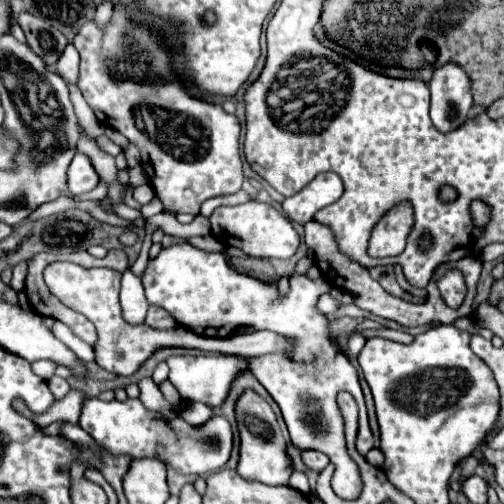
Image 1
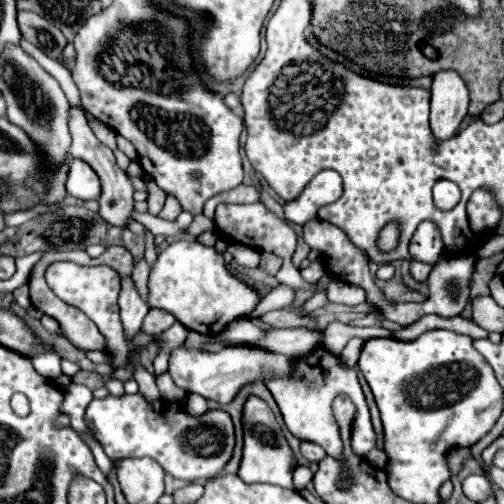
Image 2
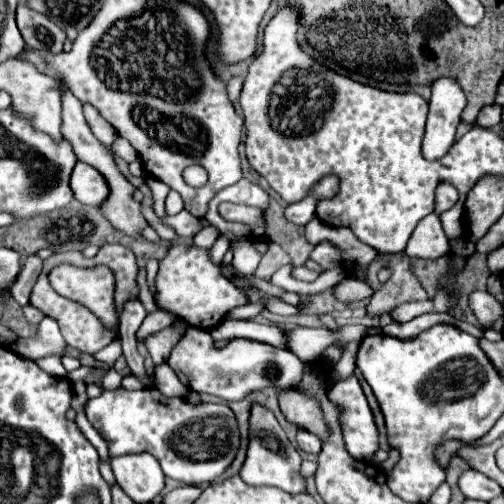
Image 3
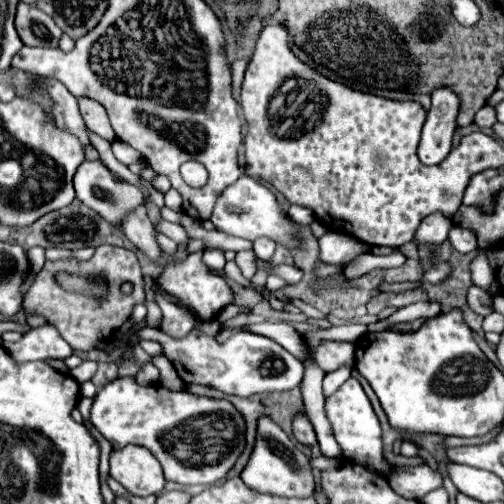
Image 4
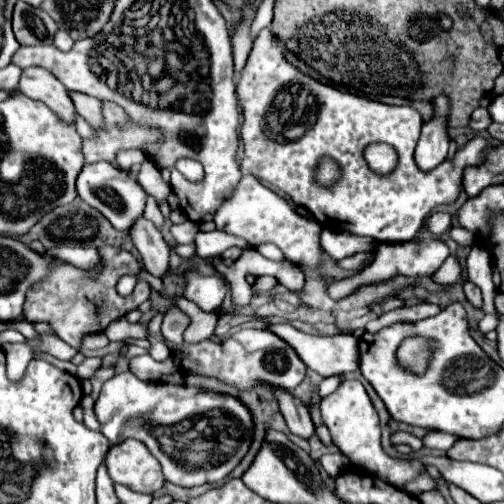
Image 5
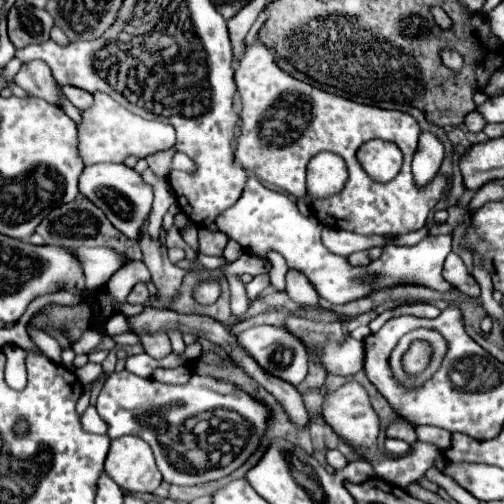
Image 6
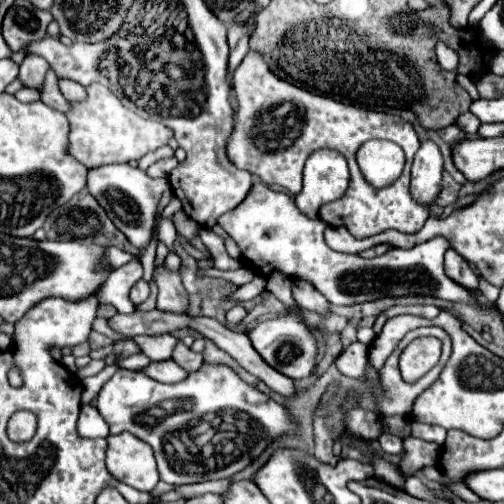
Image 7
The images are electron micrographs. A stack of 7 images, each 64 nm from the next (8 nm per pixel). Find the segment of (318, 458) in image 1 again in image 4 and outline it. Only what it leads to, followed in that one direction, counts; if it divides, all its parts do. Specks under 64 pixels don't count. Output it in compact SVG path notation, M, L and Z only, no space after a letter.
M296 414L292 426L294 426L294 438L296 438L300 444L304 444L304 446L308 446L308 448L312 448L312 446L318 444L316 434L314 434L314 428L312 428L312 424L308 422L308 418Z

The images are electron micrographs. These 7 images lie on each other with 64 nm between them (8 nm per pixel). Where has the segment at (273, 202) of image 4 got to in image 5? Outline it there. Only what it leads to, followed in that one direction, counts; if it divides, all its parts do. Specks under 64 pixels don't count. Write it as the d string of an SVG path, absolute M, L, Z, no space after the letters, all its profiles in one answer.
M244 176L236 186L236 192L216 210L214 224L218 230L226 230L228 234L240 236L248 240L252 246L262 242L274 242L284 256L294 264L304 264L316 268L320 262L320 224L316 220L306 220L294 212L286 200L274 194L270 188L262 186L254 176Z

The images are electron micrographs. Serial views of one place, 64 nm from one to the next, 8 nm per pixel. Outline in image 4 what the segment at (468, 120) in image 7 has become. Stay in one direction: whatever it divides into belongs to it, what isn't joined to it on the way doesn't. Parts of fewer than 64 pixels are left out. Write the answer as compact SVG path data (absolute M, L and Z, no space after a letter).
M484 106L484 108L480 108L478 112L476 112L476 116L474 116L474 124L478 126L478 128L492 128L494 124L496 124L496 110L494 110L494 106Z

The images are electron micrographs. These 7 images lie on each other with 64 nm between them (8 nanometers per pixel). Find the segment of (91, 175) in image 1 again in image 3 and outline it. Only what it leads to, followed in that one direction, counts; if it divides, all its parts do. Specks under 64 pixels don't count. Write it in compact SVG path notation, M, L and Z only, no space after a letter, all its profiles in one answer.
M78 162L76 168L72 170L70 188L76 200L80 200L82 204L94 206L94 208L98 208L110 192L102 174L86 162Z

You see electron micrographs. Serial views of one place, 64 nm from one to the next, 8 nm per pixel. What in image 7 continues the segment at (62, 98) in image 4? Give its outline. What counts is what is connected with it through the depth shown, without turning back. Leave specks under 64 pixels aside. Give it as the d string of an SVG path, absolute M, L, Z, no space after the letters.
M26 56L24 62L20 64L18 80L22 82L24 88L36 88L38 92L42 92L48 68L50 66L48 66L48 62L44 58L40 58L40 56Z

